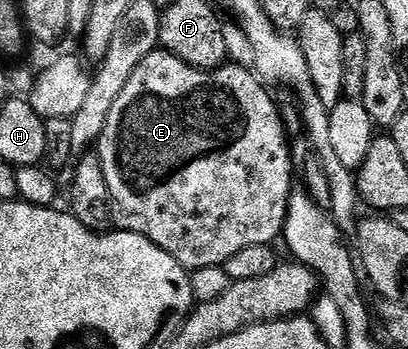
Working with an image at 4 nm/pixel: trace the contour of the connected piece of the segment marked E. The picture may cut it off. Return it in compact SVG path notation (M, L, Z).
M157 48L134 68L133 74L126 81L126 86L119 92L114 104L110 105L105 127L100 134L98 141L100 171L108 189L111 221L119 229L146 236L146 240L150 240L158 248L174 256L174 260L178 260L178 264L182 264L189 272L198 268L223 266L227 258L234 256L234 252L242 252L242 248L250 248L250 244L272 246L275 238L277 241L281 237L284 219L287 217L288 199L293 189L292 178L294 182L294 167L289 141L284 140L286 126L282 121L281 111L279 109L276 111L275 104L268 99L267 92L263 90L265 87L261 79L251 69L248 70L231 64L225 64L211 72L198 70L188 66L181 58L176 58L167 50Z

